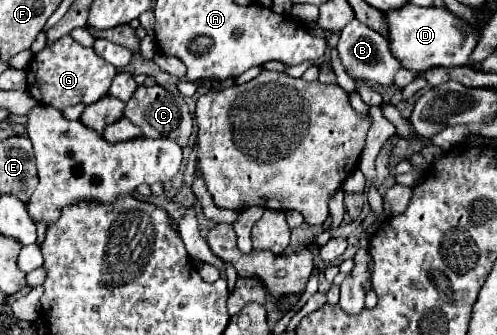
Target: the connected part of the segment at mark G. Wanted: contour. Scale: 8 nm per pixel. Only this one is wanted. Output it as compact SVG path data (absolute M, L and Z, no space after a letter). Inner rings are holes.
M63 36L53 46L43 48L33 56L33 70L29 70L29 94L47 106L63 110L67 106L85 104L91 106L109 94L109 84L117 74L109 62L101 60L93 48L85 48L77 44L71 36Z

